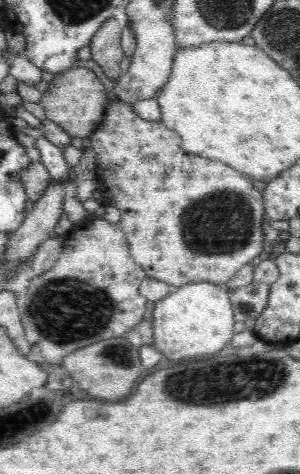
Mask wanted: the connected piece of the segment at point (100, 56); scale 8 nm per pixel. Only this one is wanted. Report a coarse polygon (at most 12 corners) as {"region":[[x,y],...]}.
{"region":[[112,17],[89,44],[91,60],[112,80],[124,56],[120,22]]}

